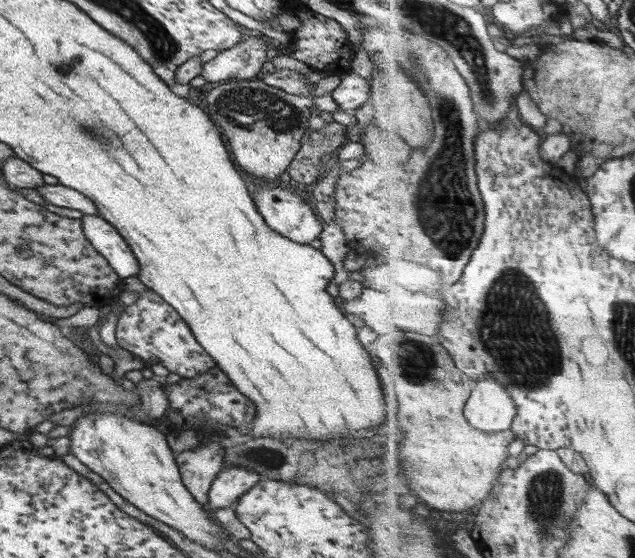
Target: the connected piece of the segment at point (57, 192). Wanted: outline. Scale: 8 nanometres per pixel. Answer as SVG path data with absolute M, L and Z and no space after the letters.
M60 183L39 185L39 187L33 187L33 189L38 191L52 205L64 207L64 209L76 209L76 211L80 211L83 215L97 215L96 206L90 199L79 194L78 191L64 187Z

